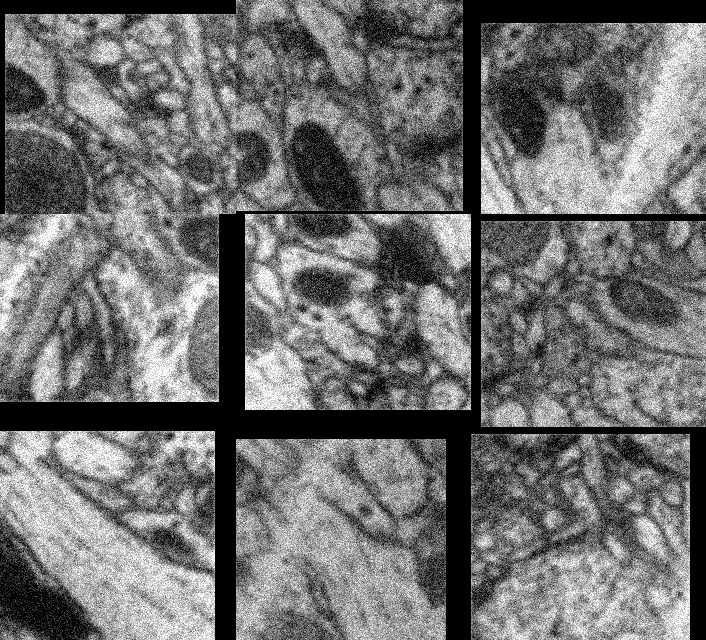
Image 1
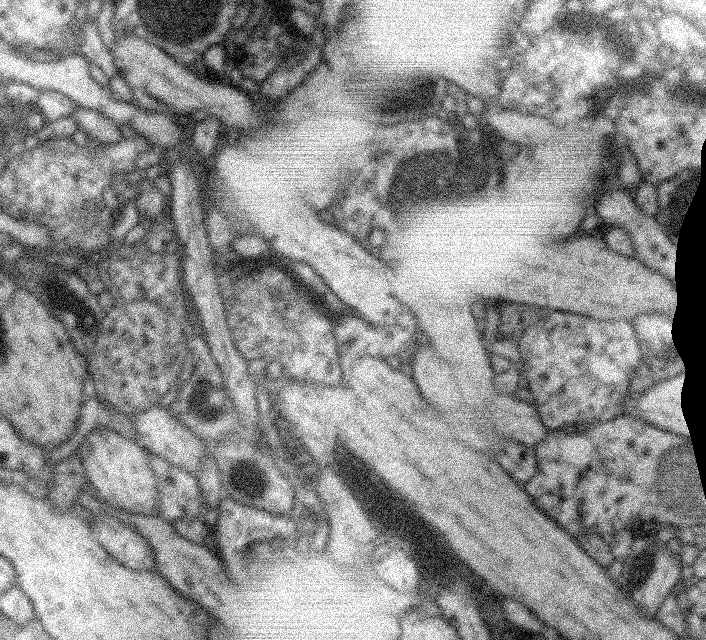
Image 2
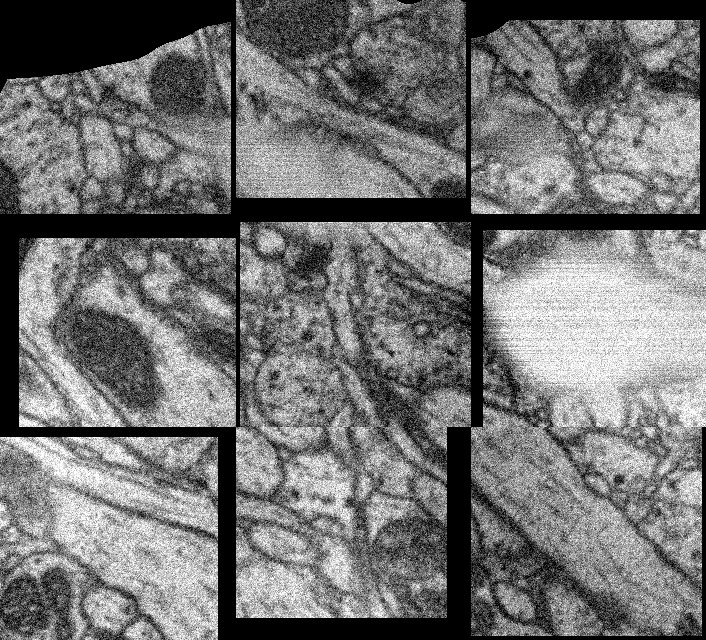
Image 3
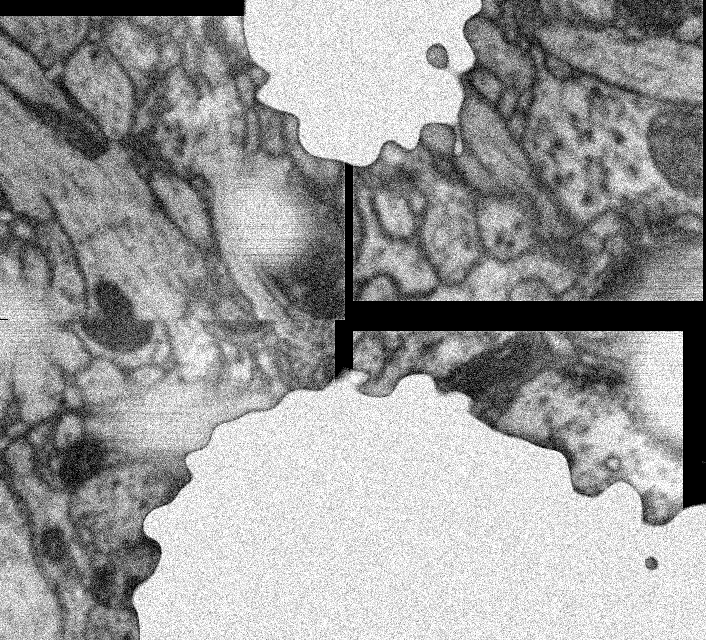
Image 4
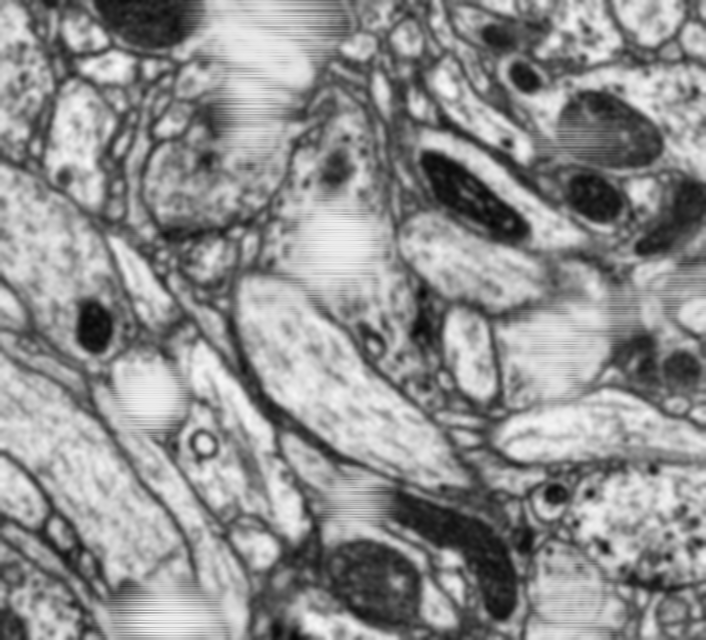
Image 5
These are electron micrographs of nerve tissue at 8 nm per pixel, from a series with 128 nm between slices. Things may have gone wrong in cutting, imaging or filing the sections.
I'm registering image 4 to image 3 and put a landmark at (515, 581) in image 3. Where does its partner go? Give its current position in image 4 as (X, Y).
(399, 193)

